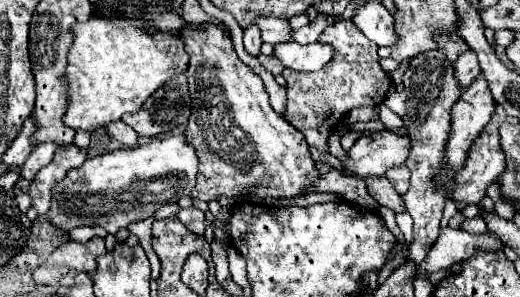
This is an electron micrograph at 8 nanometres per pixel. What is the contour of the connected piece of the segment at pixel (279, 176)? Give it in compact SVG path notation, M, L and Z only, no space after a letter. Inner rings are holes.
M186 23L186 29L178 35L184 41L190 55L190 67L186 71L188 91L192 97L192 115L186 127L186 139L196 147L200 171L198 183L192 189L192 197L212 201L218 195L256 195L256 197L298 197L308 195L314 181L322 177L316 169L316 161L310 155L306 137L296 131L282 115L278 115L270 103L262 79L238 59L232 37L216 23Z

